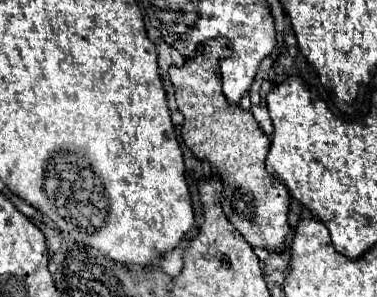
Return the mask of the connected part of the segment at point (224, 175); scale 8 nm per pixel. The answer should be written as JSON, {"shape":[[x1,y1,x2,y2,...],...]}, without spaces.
{"shape":[[209,39,197,47,197,53,181,67,171,65,169,77,175,87,179,111,185,115,181,129,185,145,199,157,217,167,223,193,221,205,231,225,247,239,251,247,281,251,289,233,287,211,289,191,283,183,271,177,265,169,265,155,269,151,269,137,257,125,253,113,241,105,227,103,221,91,219,61,231,55,229,39]]}

